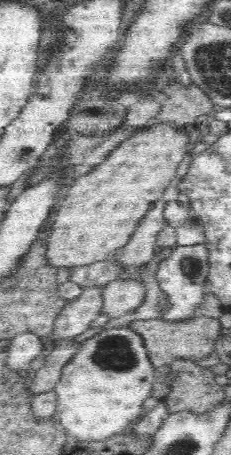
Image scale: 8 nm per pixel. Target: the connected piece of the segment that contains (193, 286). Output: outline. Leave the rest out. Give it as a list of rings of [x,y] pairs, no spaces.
[[[204,244],[177,245],[169,257],[159,262],[155,277],[163,292],[169,296],[169,304],[171,304],[171,307],[161,315],[161,319],[181,321],[200,315],[197,307],[203,303],[203,297],[206,293],[204,283],[208,274],[208,257],[209,252]]]

